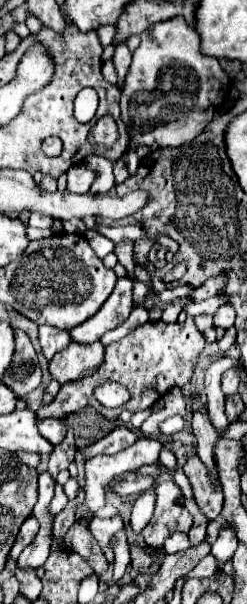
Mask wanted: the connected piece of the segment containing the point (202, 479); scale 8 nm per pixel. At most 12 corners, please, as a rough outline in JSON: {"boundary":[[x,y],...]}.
{"boundary":[[196,455],[184,473],[194,501],[210,520],[224,505],[222,487]]}

